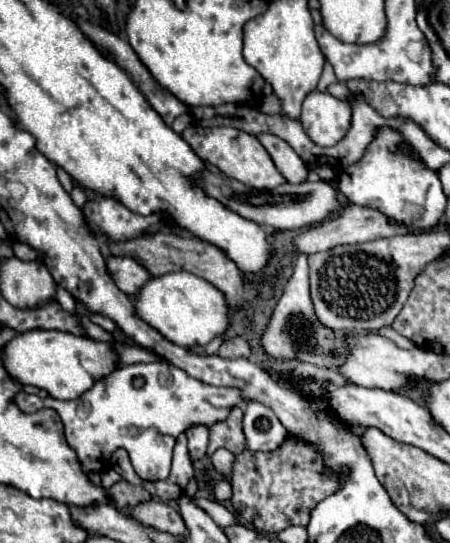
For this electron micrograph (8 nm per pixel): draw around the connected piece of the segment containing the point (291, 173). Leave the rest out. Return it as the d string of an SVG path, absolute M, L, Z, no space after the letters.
M258 134L256 138L268 150L272 162L276 164L280 174L284 174L286 182L290 182L290 184L306 182L308 168L302 162L302 158L298 158L298 154L294 154L294 150L290 150L288 142L282 142L282 138L278 138L274 134Z

